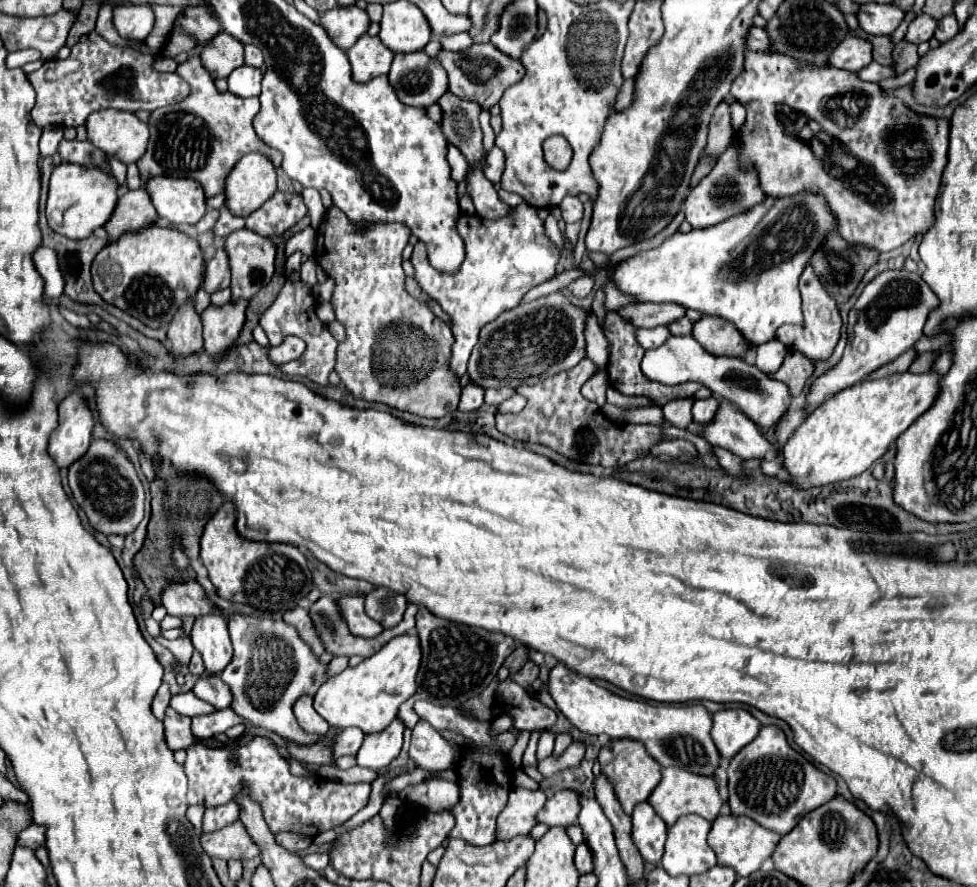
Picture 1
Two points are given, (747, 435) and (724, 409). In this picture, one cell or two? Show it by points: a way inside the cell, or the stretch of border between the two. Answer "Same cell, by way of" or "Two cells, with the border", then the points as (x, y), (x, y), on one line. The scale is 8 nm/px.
Same cell, by way of (737, 429)

